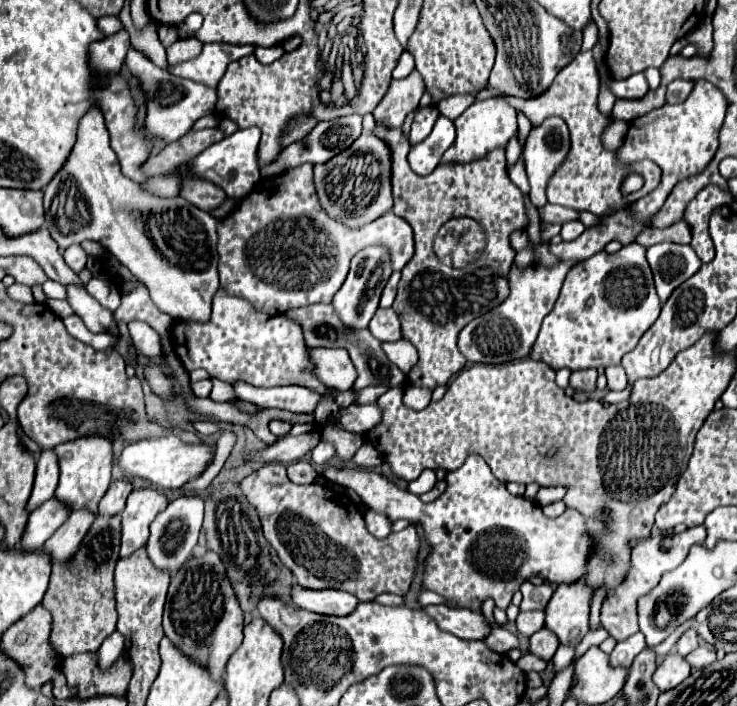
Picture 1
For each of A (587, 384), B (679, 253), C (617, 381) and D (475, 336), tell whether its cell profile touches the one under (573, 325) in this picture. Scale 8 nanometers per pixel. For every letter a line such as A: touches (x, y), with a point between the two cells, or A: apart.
A: touches (585, 368)
B: touches (652, 276)
C: touches (612, 365)
D: touches (551, 309)

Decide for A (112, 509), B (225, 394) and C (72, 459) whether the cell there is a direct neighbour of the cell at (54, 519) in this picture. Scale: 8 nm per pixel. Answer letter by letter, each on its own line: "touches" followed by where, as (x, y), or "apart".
A: apart
B: apart
C: touches (62, 503)

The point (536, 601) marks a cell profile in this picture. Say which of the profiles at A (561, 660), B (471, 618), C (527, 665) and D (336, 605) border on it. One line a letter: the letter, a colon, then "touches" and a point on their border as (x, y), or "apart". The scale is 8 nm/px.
A: apart
B: apart
C: apart
D: apart

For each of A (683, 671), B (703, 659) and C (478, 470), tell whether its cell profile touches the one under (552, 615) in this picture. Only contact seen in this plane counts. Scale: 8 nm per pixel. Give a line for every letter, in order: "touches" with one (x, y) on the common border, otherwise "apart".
A: apart
B: apart
C: touches (569, 583)

